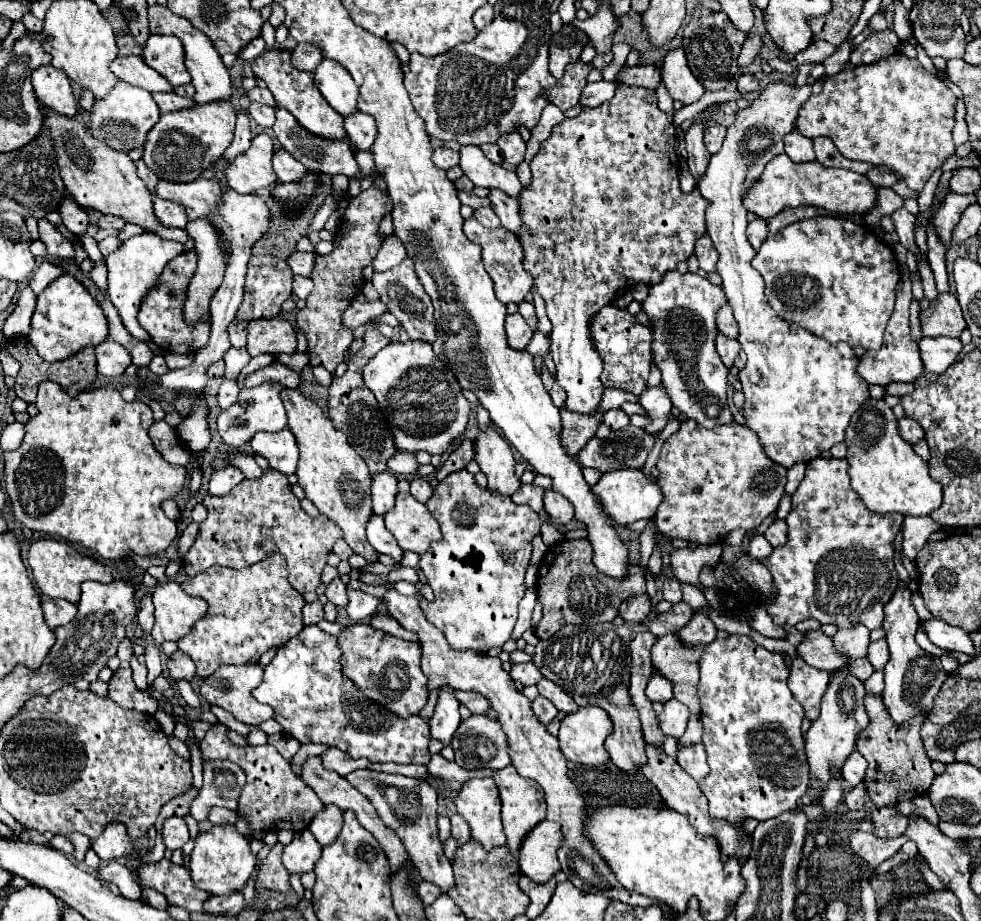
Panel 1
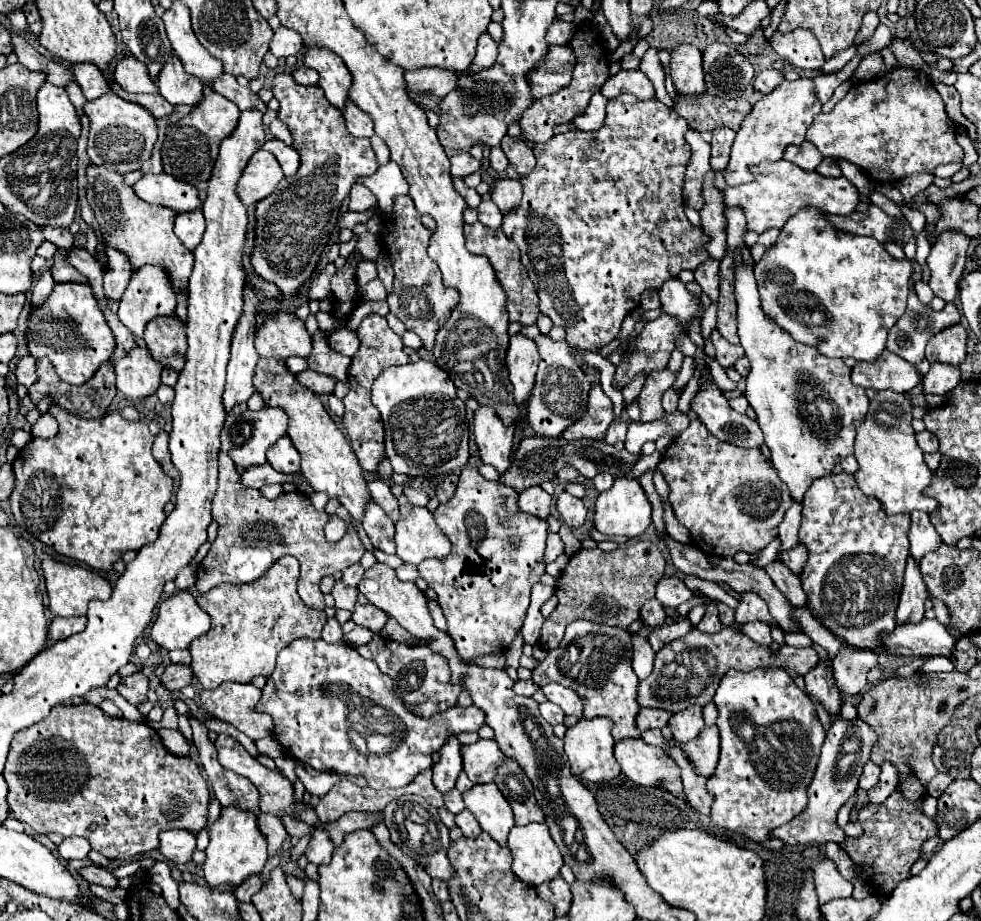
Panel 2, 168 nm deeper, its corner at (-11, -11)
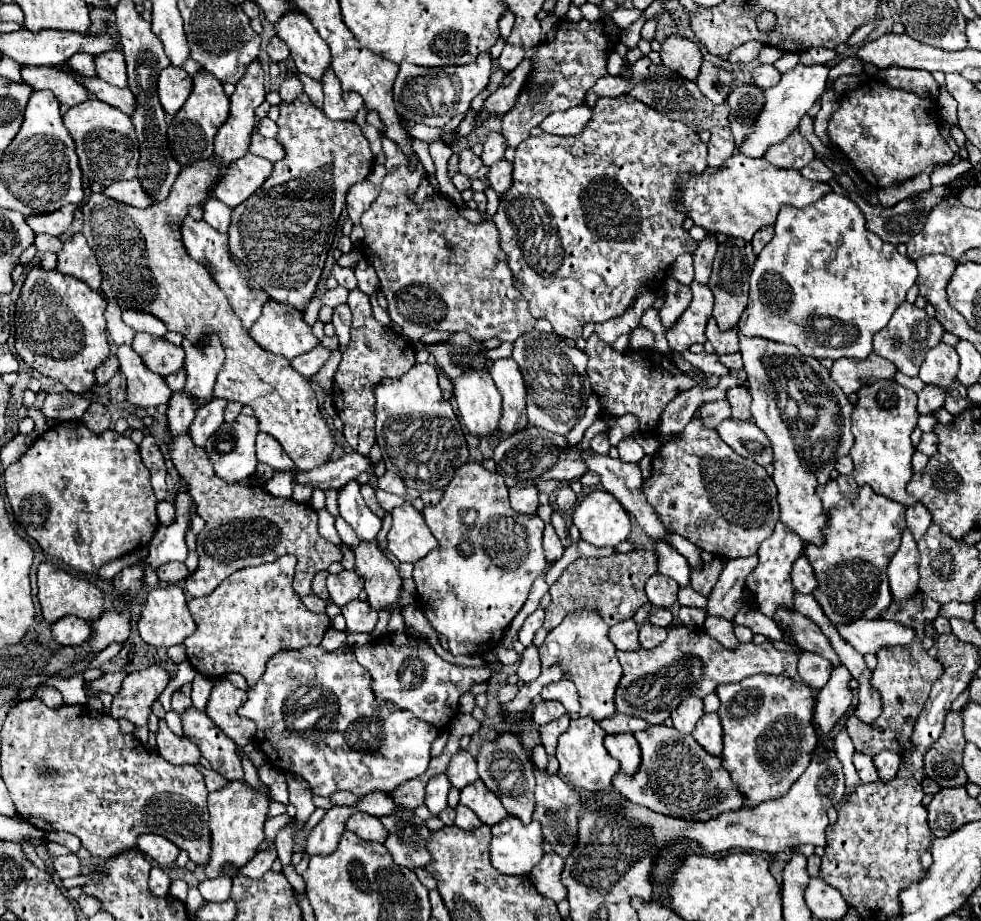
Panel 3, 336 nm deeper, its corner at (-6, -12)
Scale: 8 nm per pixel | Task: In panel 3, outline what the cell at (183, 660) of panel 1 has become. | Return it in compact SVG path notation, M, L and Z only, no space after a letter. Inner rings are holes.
M150 665L142 671L130 673L122 681L122 689L112 701L112 717L128 719L134 723L134 735L140 737L142 743L148 741L148 717L150 707L158 699L158 695L168 685L170 675L166 669L158 665Z

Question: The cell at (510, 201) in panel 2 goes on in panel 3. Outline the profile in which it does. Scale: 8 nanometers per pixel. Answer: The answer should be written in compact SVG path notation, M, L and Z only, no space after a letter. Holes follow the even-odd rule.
M506 159L494 163L494 165L490 167L488 179L490 179L490 187L492 187L498 195L506 193L506 191L510 189L510 185L512 185L512 163L508 163Z

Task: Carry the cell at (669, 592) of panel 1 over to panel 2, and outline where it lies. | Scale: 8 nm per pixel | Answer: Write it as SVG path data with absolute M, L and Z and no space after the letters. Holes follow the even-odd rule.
M665 576L665 578L659 580L655 598L657 598L665 608L677 608L679 604L691 600L691 598L693 598L693 592L685 586L683 580L679 580L679 578L675 578L675 576Z

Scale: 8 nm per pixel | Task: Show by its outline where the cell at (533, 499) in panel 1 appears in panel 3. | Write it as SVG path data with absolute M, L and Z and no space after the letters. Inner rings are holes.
M510 487L510 505L518 513L536 513L540 505L536 487Z

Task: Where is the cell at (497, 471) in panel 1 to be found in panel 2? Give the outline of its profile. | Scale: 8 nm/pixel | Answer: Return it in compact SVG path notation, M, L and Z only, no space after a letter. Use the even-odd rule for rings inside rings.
M481 406L475 412L473 422L475 442L479 446L481 462L491 464L499 474L507 472L511 466L511 446L513 446L513 426L505 426L493 408Z

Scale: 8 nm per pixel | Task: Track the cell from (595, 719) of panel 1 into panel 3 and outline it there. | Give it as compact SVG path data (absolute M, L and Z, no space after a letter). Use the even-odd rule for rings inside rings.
M580 717L576 721L570 721L568 731L560 735L558 749L556 749L560 775L566 777L574 787L590 789L590 791L602 791L610 787L610 779L616 775L620 765L604 749L604 737L606 733L600 729L598 723L592 721L592 717Z

